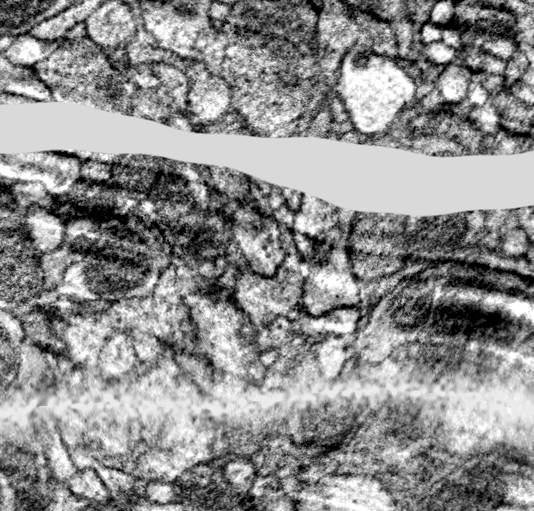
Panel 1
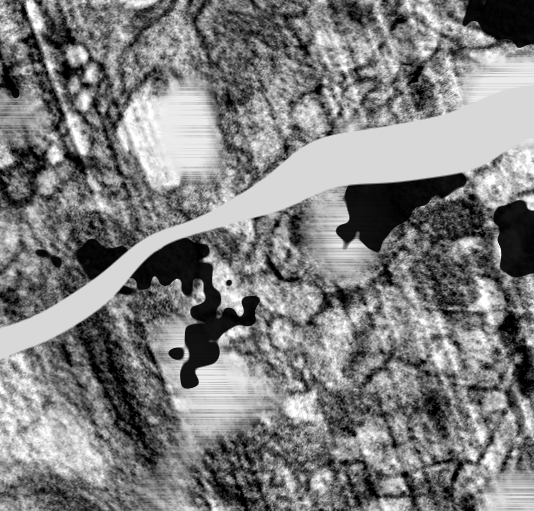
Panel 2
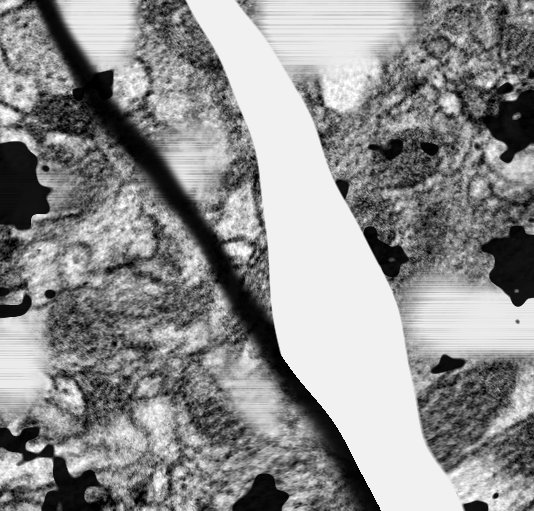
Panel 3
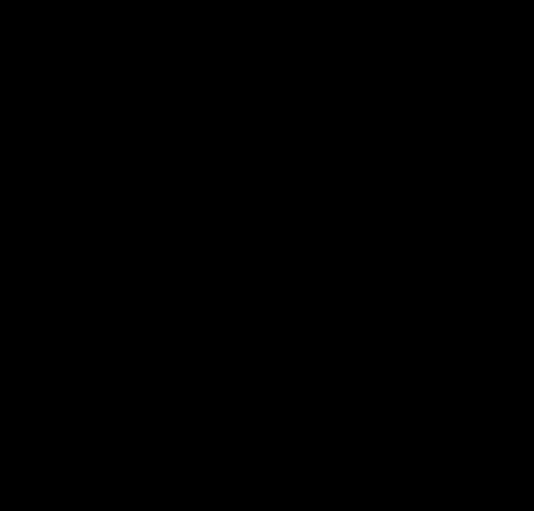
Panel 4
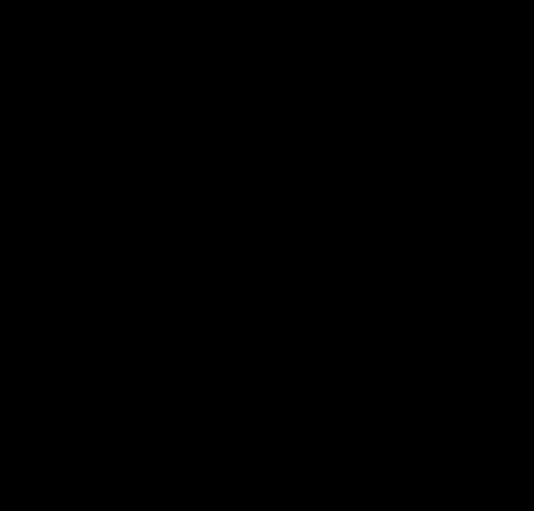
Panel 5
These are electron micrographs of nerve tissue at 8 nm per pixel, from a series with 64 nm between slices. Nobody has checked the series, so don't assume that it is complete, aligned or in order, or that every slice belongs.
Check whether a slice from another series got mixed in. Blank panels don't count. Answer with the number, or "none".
none

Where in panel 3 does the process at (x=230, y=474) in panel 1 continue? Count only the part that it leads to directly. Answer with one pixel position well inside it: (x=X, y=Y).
(x=213, y=362)

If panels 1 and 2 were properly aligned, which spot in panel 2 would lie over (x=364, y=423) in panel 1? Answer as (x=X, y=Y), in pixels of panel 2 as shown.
(x=203, y=478)

